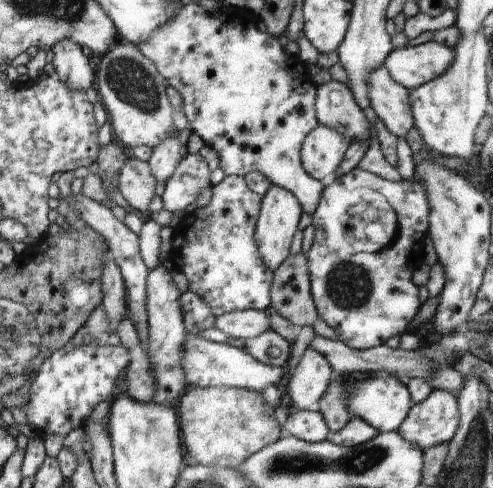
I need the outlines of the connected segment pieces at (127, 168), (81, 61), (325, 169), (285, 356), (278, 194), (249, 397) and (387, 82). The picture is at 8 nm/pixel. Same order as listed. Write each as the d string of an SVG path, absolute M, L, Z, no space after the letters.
M128 156L119 174L119 190L132 210L143 219L148 218L148 206L156 196L156 178L149 162Z
M62 38L51 49L54 52L54 59L51 62L54 74L59 75L72 90L86 92L92 88L94 72L90 60L84 56L79 44Z
M318 125L311 130L307 140L303 142L303 165L312 178L324 180L328 174L336 174L338 169L342 169L344 158L350 150L352 142L348 138L344 138L339 130L332 130L327 126Z
M268 329L259 336L248 338L242 350L261 364L282 367L288 363L291 344L275 331Z
M271 184L268 192L262 197L254 240L268 270L274 272L291 254L291 244L294 242L296 232L298 232L298 221L302 213L303 207L299 199L296 198L295 194L292 194L292 191L286 190L284 187Z
M197 387L191 392L185 392L179 400L180 423L183 426L184 445L188 455L191 455L203 466L218 466L219 468L238 469L265 447L279 441L280 426L272 418L272 410L261 393L239 387Z
M378 66L368 78L368 94L371 108L386 125L386 129L397 138L405 138L415 126L411 108L411 92L391 78L386 66Z

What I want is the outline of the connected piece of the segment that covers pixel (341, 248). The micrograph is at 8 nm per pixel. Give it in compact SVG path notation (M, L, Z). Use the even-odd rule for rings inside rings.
M356 167L350 170L350 172L342 174L341 177L336 178L324 190L323 198L319 202L319 206L312 216L312 226L314 226L314 242L312 243L310 250L308 250L305 254L305 257L307 258L309 266L309 277L313 302L316 306L319 318L324 320L330 328L333 328L336 331L338 340L340 340L343 344L349 345L352 349L372 349L373 347L384 345L387 340L393 336L402 336L409 332L411 321L416 317L416 314L420 309L420 300L418 300L418 286L412 282L412 266L410 266L410 262L412 262L412 254L414 254L414 252L418 254L418 252L422 252L422 248L424 248L424 238L426 238L426 234L428 234L428 216L431 216L430 196L427 194L427 188L424 185L424 180L419 175L416 175L416 170L414 177L410 178L410 180L388 181L384 180L384 178L380 178L380 176L372 174L371 172ZM360 190L377 190L378 192L381 192L397 215L397 232L391 242L387 246L384 246L384 248L380 249L380 252L360 253L360 250L356 250L356 246L352 246L352 234L348 234L348 222L352 222L352 206L356 206L356 198L354 198L354 196L356 196L356 194L360 194Z

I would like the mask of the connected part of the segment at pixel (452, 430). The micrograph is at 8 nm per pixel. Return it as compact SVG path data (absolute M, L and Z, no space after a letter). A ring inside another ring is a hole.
M433 389L426 400L414 403L398 430L424 452L432 446L450 443L459 429L459 400L454 393Z

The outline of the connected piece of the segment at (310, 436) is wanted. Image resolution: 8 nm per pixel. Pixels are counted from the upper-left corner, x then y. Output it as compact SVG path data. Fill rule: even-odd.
M297 409L287 416L286 424L284 424L283 428L288 431L289 436L303 439L308 443L327 441L327 437L330 434L323 415L319 411Z

